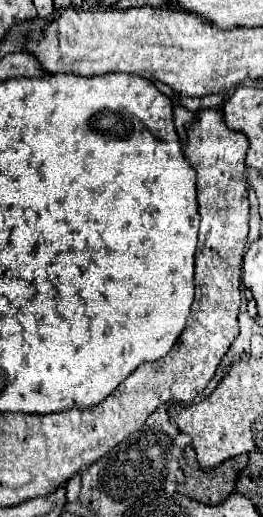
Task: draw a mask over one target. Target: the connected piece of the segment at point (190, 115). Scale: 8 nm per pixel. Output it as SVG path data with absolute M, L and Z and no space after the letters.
M182 106L174 108L174 122L176 122L176 130L178 130L178 136L182 138L182 142L186 142L186 122L194 120L194 116L196 116L194 112L188 112Z

